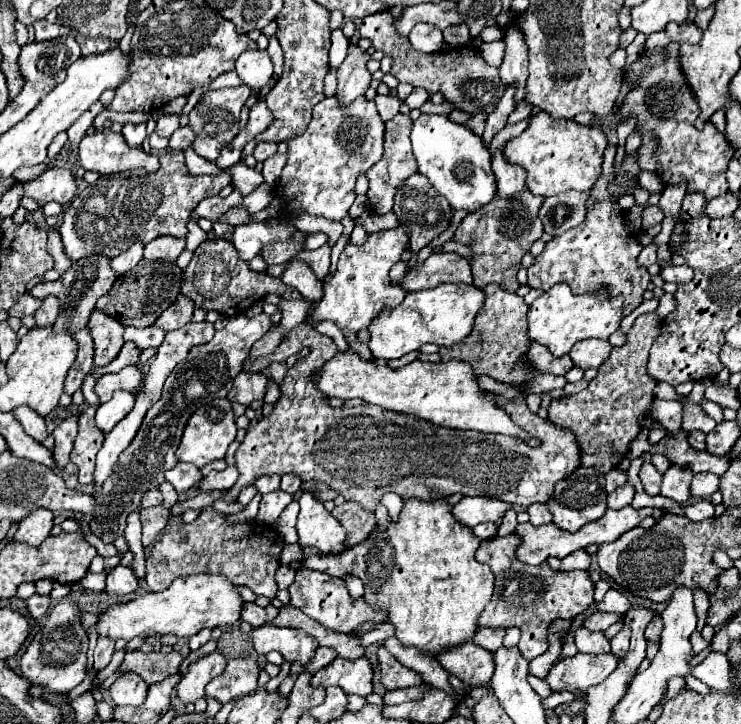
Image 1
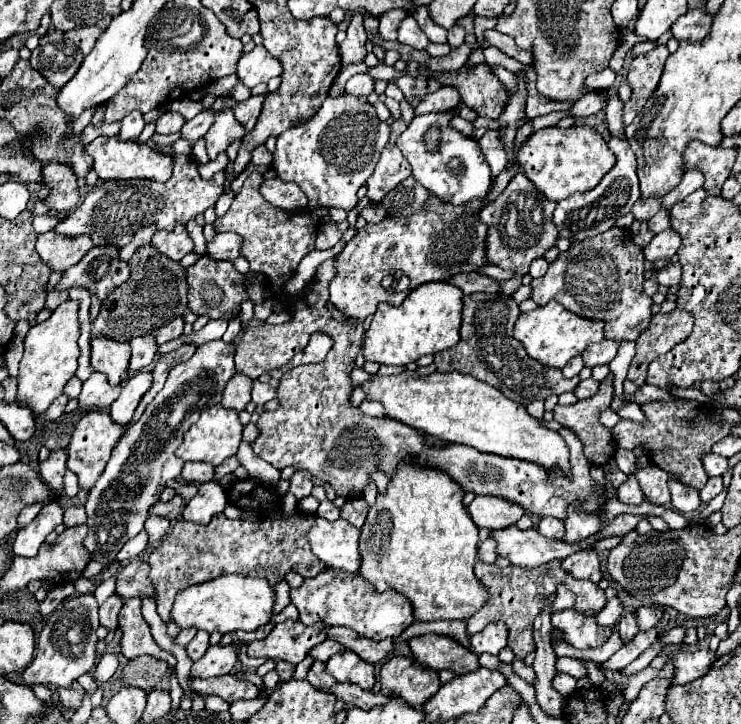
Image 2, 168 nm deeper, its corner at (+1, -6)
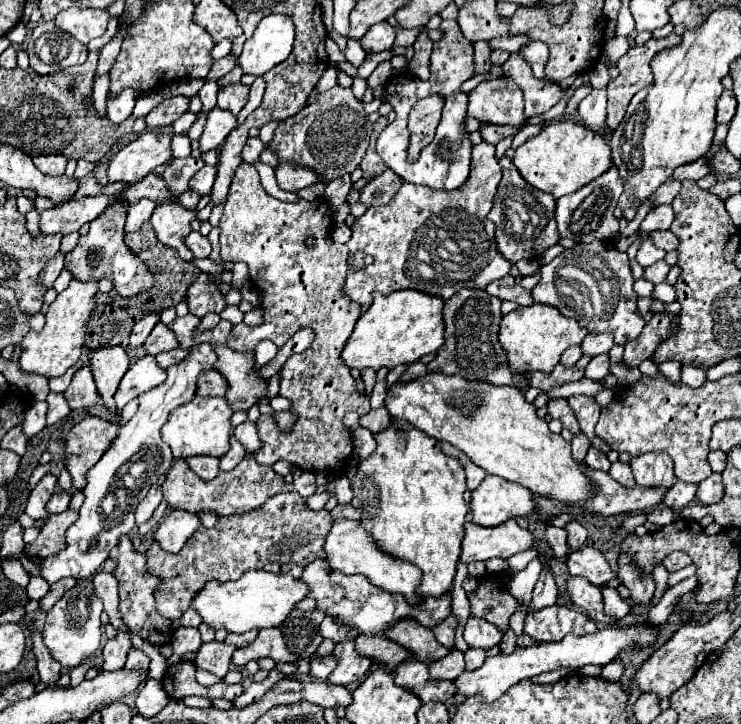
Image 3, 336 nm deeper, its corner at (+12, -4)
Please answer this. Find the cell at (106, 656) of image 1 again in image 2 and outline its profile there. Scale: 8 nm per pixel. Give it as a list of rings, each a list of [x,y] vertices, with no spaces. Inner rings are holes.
[[[115,593],[115,595],[111,595],[103,605],[101,605],[101,609],[99,609],[99,619],[101,619],[101,625],[105,625],[105,627],[109,627],[109,631],[115,631],[115,625],[117,625],[117,615],[119,615],[119,611],[121,611],[121,603],[123,599]]]

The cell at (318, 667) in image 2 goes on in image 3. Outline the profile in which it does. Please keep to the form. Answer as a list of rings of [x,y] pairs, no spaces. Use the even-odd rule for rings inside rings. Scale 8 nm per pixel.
[[[328,655],[328,657],[316,657],[316,659],[312,659],[312,667],[310,667],[310,677],[314,677],[314,679],[326,679],[332,671],[334,671],[334,667],[336,667],[336,659],[332,657],[332,655]]]

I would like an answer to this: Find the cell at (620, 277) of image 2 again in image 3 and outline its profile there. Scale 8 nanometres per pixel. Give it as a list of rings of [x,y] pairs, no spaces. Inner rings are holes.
[[[600,239],[594,243],[578,243],[572,249],[564,249],[558,257],[554,257],[550,263],[542,265],[540,269],[540,283],[532,289],[532,299],[534,303],[546,303],[556,307],[560,313],[564,313],[570,319],[576,319],[584,329],[594,331],[594,333],[612,333],[618,345],[624,345],[632,339],[636,339],[644,327],[644,317],[638,311],[638,297],[632,289],[632,273],[628,265],[628,255],[620,253],[610,241]]]

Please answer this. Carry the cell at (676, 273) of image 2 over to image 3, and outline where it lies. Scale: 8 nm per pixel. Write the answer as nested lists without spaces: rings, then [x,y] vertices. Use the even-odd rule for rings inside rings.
[[[662,259],[662,261],[656,261],[654,265],[650,265],[650,267],[644,269],[644,279],[652,281],[654,285],[658,285],[658,283],[662,283],[666,279],[668,271],[670,271],[670,265]]]

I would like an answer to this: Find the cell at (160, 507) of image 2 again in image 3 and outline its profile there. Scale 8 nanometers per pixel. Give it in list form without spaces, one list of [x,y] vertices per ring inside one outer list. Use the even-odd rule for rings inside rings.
[[[250,453],[240,461],[240,465],[234,471],[220,471],[216,479],[212,481],[202,481],[198,479],[184,459],[174,461],[172,469],[166,475],[166,481],[162,485],[164,489],[164,499],[168,507],[172,509],[186,509],[186,511],[216,511],[218,515],[232,515],[232,513],[248,513],[260,505],[274,493],[282,491],[292,491],[292,485],[288,485],[272,467],[268,465],[258,465]]]

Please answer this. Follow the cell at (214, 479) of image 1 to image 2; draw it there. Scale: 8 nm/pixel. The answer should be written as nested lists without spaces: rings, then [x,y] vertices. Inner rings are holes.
[[[201,483],[197,495],[189,501],[181,517],[197,525],[207,525],[217,513],[223,513],[227,505],[225,487],[219,483]]]

